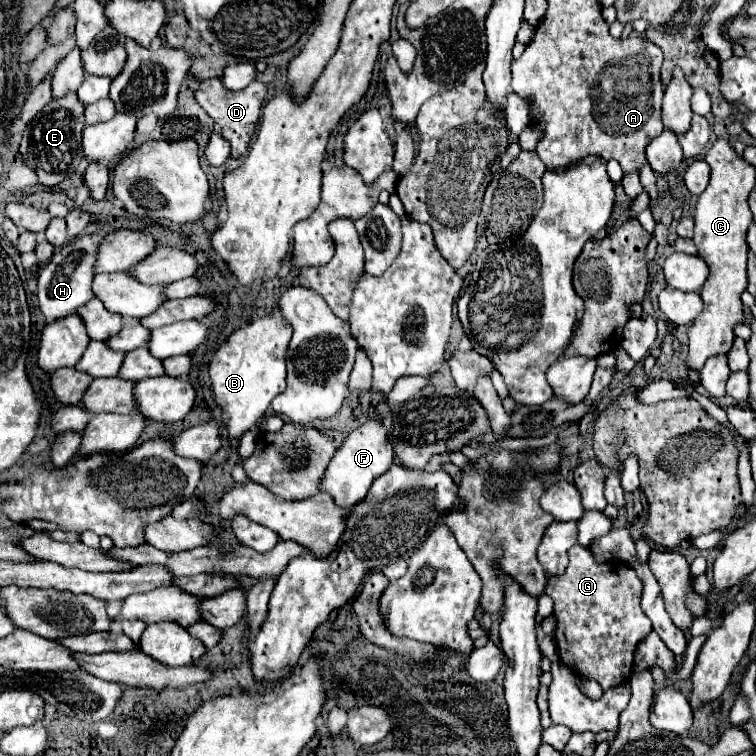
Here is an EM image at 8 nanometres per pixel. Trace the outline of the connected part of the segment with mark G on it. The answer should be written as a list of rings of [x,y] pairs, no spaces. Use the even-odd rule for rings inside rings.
[[[574,544],[568,552],[570,564],[562,576],[548,576],[548,584],[544,594],[554,600],[554,616],[556,616],[556,644],[560,660],[578,672],[584,678],[596,680],[604,690],[626,684],[634,672],[634,652],[636,646],[652,632],[650,618],[640,608],[642,582],[636,572],[624,564],[622,560],[596,562],[592,552],[580,544]]]

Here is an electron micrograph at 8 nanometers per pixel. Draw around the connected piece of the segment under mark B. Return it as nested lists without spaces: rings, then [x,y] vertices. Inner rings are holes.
[[[272,310],[266,318],[260,318],[256,322],[246,324],[244,328],[238,328],[232,332],[226,342],[220,344],[220,348],[212,354],[208,362],[208,374],[210,374],[210,388],[214,402],[222,408],[224,424],[228,430],[230,440],[240,440],[240,436],[256,426],[264,412],[268,410],[274,396],[284,392],[286,388],[286,344],[290,342],[292,328],[284,320],[280,320],[280,310]]]

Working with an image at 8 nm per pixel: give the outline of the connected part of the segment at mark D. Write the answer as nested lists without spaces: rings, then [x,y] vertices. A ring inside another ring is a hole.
[[[208,78],[196,90],[196,102],[208,112],[208,116],[218,124],[222,136],[230,142],[230,146],[232,146],[230,156],[232,158],[240,158],[248,150],[248,144],[250,144],[254,130],[256,130],[256,124],[260,120],[260,110],[266,100],[266,94],[268,94],[268,84],[258,82],[258,80],[248,84],[244,90],[230,92],[222,86],[222,82],[218,78]]]

